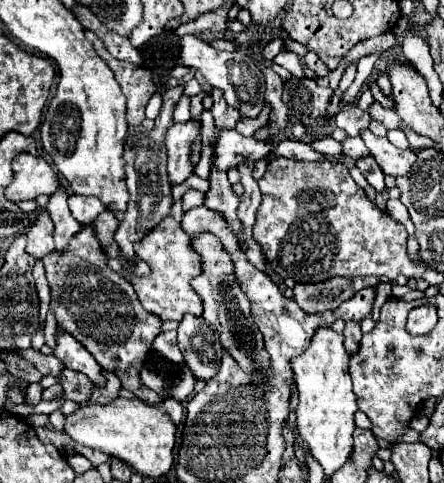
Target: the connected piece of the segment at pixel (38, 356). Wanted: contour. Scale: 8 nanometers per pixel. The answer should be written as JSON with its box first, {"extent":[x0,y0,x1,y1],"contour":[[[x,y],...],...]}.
{"extent":[17,349,63,377],"contour":[[[23,349],[23,351],[17,351],[17,355],[27,359],[29,363],[33,363],[43,375],[59,377],[59,373],[63,369],[63,363],[55,355],[43,355],[41,351],[35,351],[35,349]]]}

